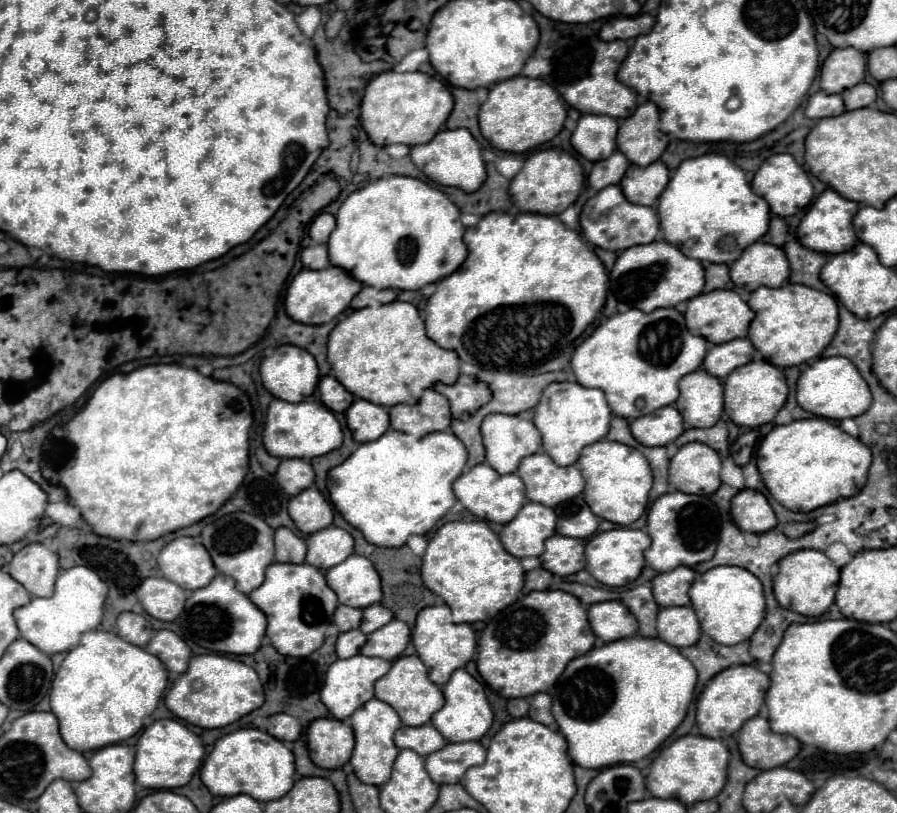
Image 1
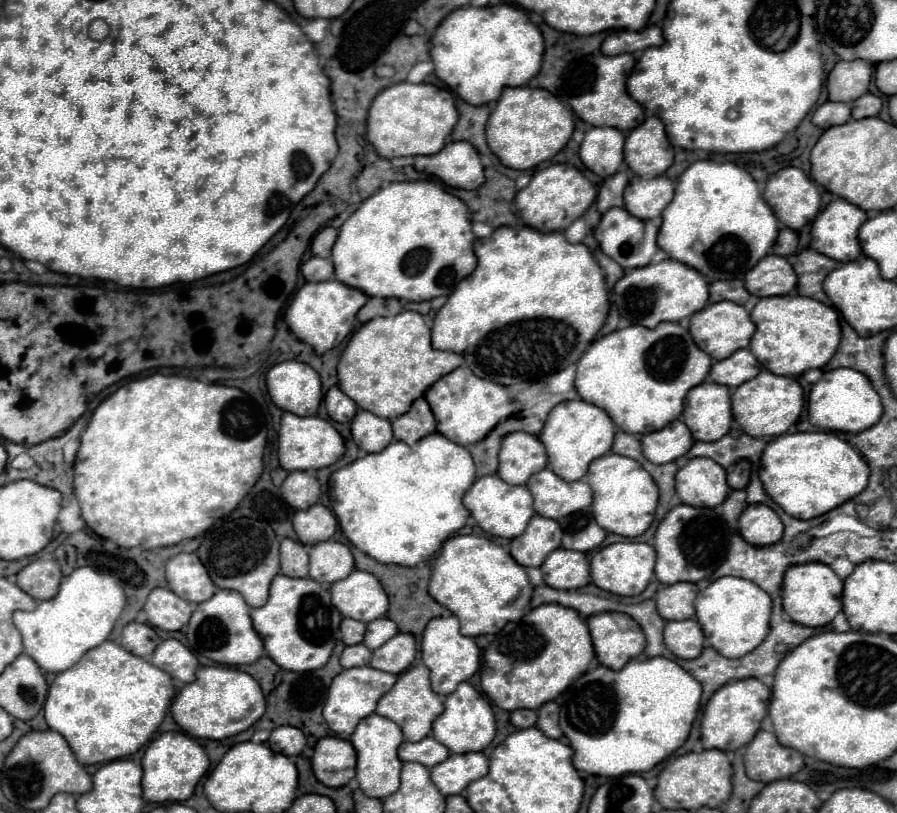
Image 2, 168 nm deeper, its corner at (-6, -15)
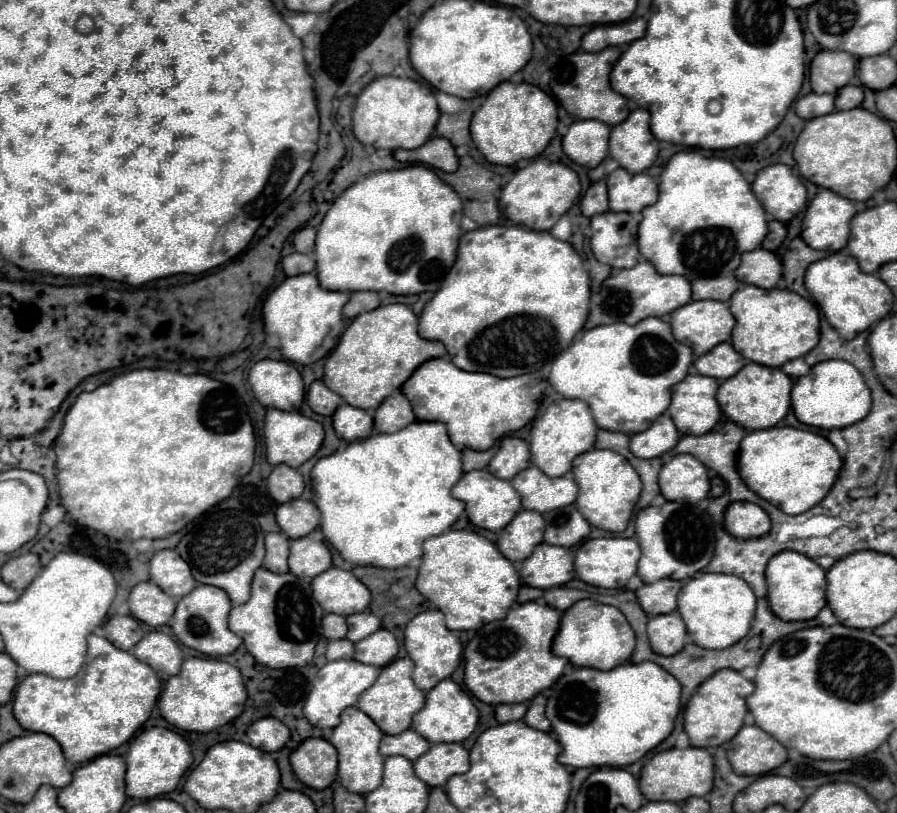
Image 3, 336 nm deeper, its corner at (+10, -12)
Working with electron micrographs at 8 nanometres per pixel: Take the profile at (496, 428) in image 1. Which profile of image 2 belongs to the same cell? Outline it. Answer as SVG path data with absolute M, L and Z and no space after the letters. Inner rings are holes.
M516 431L504 437L498 461L500 479L512 485L524 485L530 479L530 475L546 467L548 457L544 445L536 435Z

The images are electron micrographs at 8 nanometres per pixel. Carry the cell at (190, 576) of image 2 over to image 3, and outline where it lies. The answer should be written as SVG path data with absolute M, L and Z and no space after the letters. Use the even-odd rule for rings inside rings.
M160 550L150 560L150 578L170 596L182 598L196 588L190 566L176 550Z

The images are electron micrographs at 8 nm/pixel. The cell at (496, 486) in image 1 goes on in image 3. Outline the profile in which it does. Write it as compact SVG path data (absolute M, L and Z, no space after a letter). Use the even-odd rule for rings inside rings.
M486 468L484 470L472 470L466 472L460 482L452 488L452 496L462 500L466 504L468 518L474 526L486 528L486 530L502 530L520 510L520 494L514 490L514 486L508 480L500 480L492 476Z

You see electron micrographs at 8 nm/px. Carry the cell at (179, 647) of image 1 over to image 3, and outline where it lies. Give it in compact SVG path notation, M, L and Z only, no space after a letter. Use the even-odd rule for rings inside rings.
M164 632L146 634L136 644L136 648L132 648L132 654L144 664L152 666L156 672L166 672L168 676L174 676L176 672L180 672L180 666L184 660L178 642Z

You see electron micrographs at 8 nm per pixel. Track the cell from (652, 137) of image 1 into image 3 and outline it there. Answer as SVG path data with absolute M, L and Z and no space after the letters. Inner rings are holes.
M636 108L628 120L612 128L610 156L628 172L648 170L658 156L658 140L646 128L648 122L648 110Z

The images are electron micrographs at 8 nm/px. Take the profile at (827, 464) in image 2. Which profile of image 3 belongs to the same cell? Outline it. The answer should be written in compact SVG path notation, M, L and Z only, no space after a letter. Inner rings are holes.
M790 426L748 432L740 442L738 472L746 486L786 514L802 514L816 506L832 488L842 468L840 454L820 434Z

